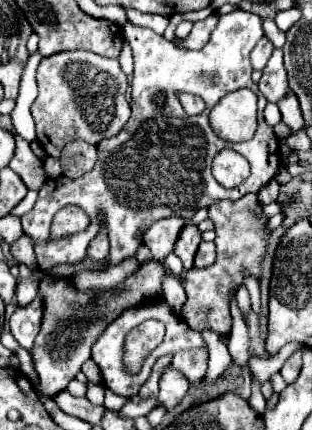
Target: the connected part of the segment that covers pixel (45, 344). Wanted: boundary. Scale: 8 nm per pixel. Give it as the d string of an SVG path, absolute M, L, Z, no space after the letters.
M149 261L139 265L139 269L129 275L123 283L105 289L101 293L81 291L71 279L51 279L47 277L39 285L39 297L43 301L41 331L33 343L33 367L41 379L41 391L49 397L57 389L65 389L71 379L81 371L81 365L89 359L89 351L95 341L105 333L105 329L127 309L147 305L163 299L163 281L167 277L165 267L159 261Z

